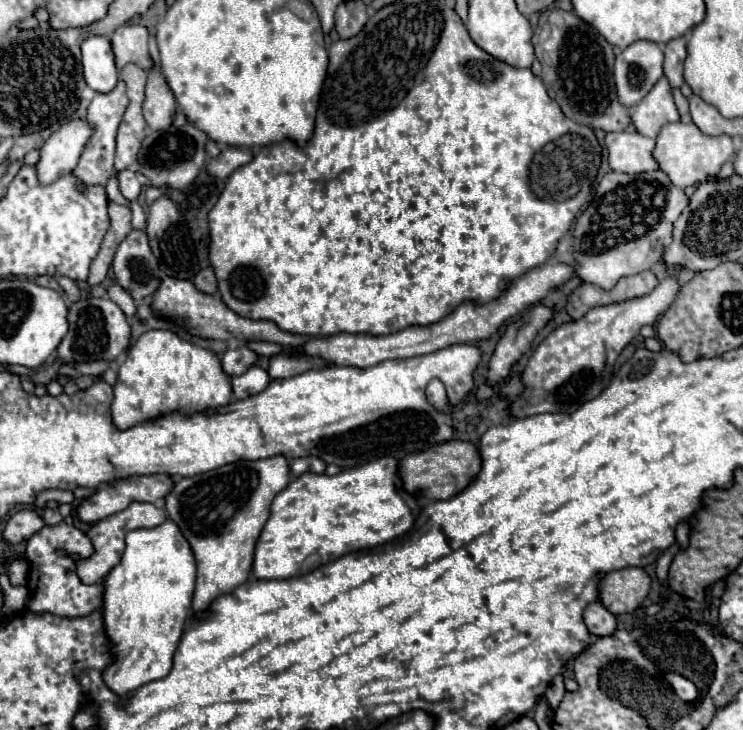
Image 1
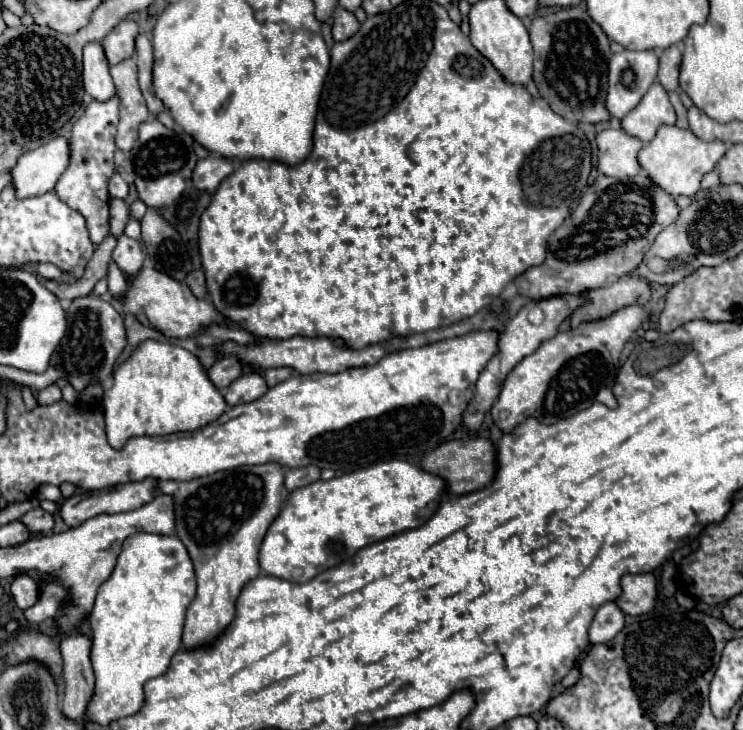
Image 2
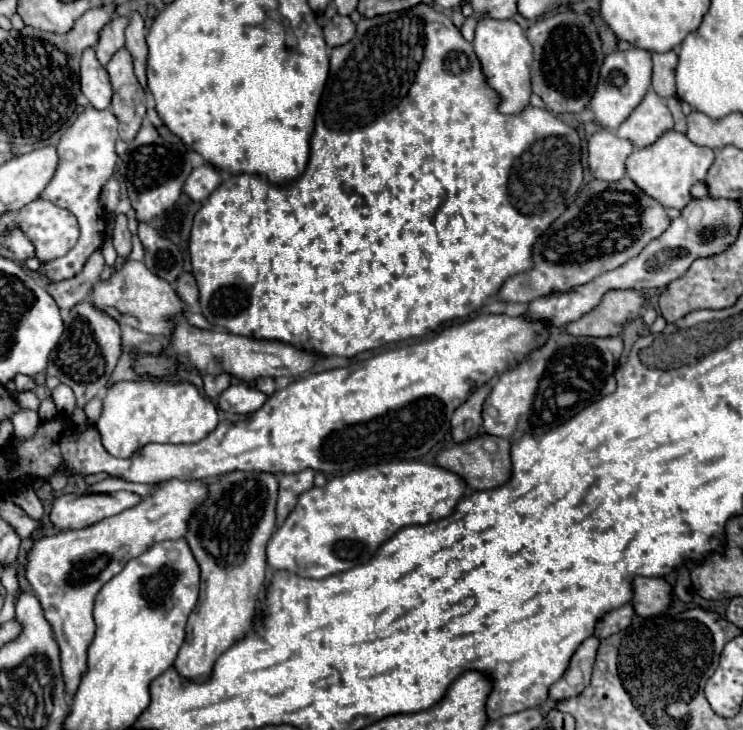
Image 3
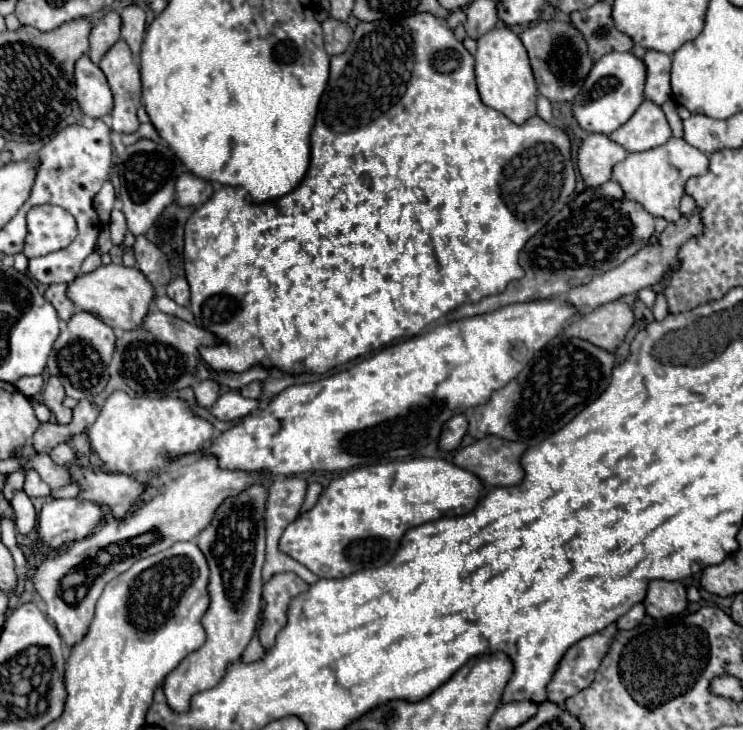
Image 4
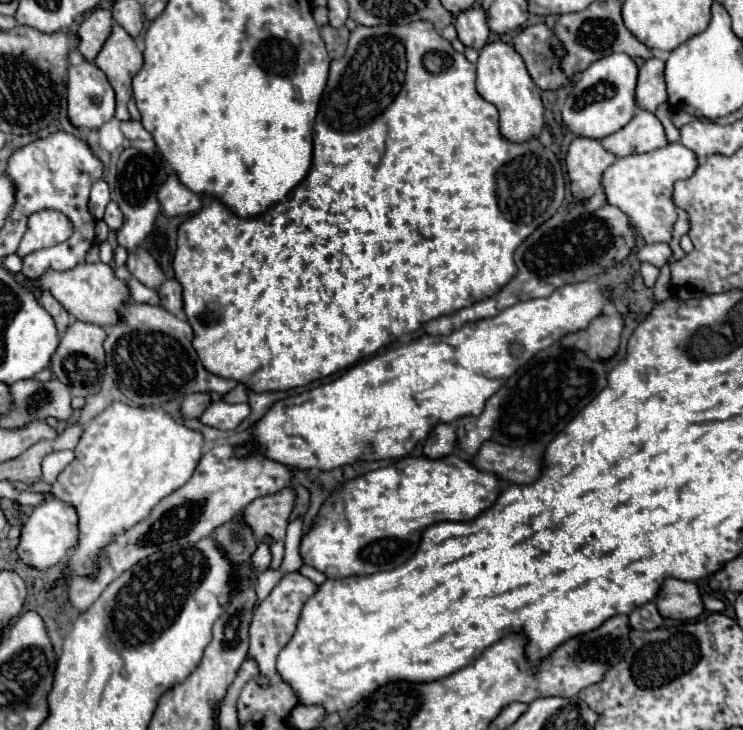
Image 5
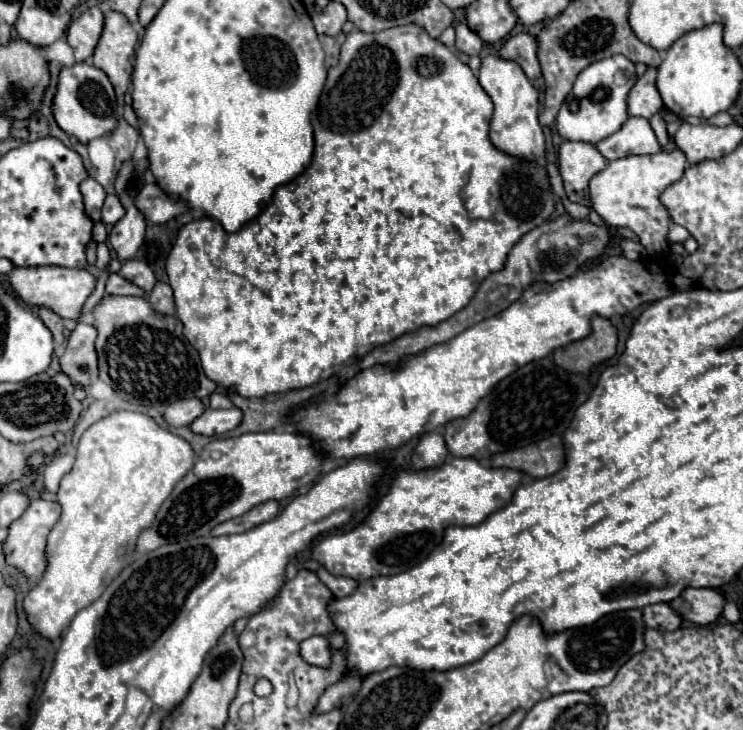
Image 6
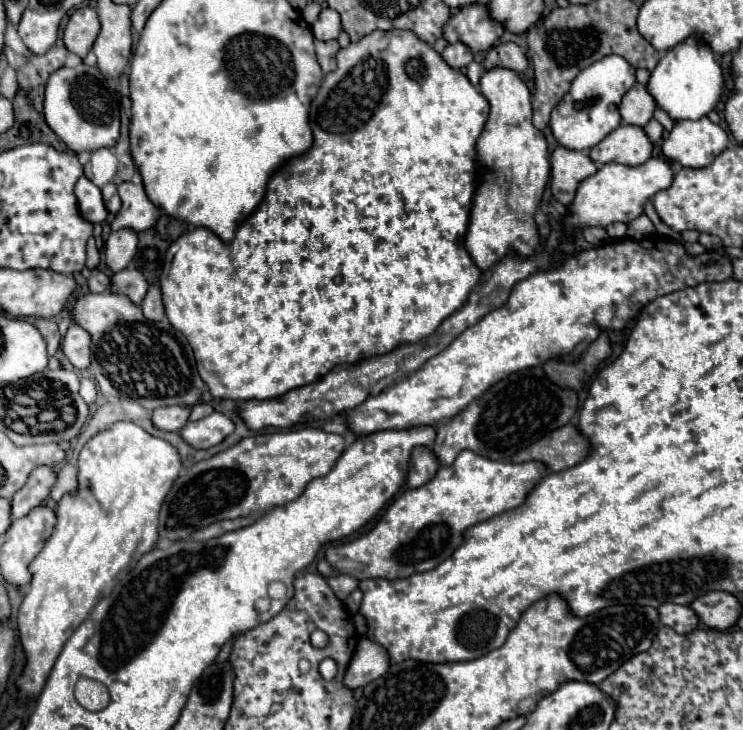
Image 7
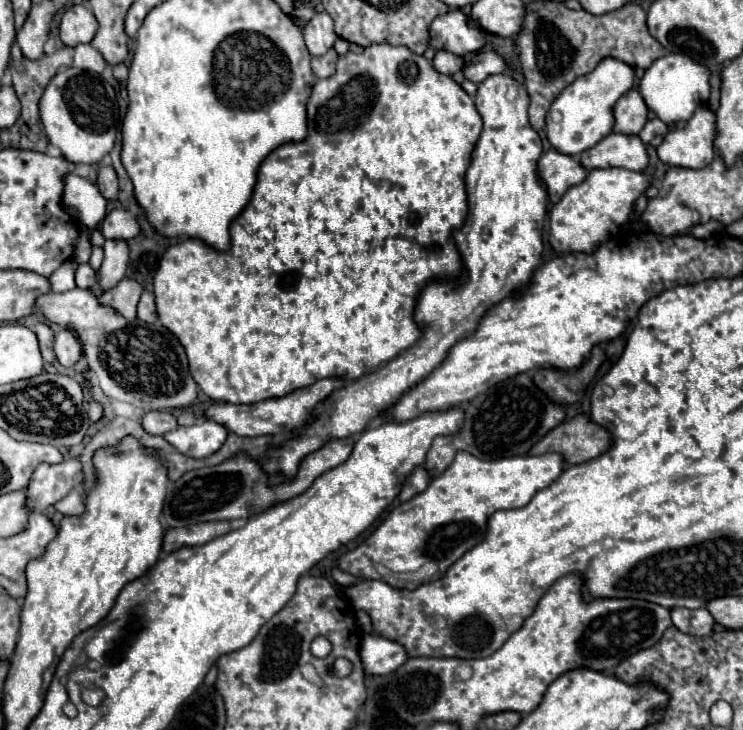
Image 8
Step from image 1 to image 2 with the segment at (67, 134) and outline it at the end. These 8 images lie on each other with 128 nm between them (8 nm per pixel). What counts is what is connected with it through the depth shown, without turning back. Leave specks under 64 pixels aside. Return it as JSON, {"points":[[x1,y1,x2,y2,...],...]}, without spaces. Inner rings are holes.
{"points":[[56,136,40,148,22,154,18,158,18,164,10,170,16,196,30,198,50,192,68,164,70,148,66,136]]}

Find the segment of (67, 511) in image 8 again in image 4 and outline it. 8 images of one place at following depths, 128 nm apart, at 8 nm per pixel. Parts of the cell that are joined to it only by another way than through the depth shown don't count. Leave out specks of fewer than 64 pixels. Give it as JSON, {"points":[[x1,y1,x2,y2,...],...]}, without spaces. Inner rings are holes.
{"points":[[58,444,58,446,50,452,50,456,52,456,52,460,54,460,56,464,60,464,60,466,66,466,66,464,70,464,70,462,74,460,74,452,72,452,72,448,70,448,68,444]]}

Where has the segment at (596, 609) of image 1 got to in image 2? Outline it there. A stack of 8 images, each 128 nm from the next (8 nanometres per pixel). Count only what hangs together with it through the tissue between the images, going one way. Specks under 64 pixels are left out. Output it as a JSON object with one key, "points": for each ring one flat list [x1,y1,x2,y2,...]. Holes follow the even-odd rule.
{"points":[[606,602,602,604,596,614,594,620,590,624,590,642,608,642,612,640,620,630,624,628,624,614,620,612,620,608,616,608,614,602]]}

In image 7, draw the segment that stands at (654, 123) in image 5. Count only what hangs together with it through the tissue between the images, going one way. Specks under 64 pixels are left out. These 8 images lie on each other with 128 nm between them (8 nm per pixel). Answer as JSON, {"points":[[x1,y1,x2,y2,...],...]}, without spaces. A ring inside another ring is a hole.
{"points":[[620,124,614,132,610,132,600,144,590,150,590,158,596,164,628,164,638,166,644,164,652,156,652,142,646,136,642,126]]}

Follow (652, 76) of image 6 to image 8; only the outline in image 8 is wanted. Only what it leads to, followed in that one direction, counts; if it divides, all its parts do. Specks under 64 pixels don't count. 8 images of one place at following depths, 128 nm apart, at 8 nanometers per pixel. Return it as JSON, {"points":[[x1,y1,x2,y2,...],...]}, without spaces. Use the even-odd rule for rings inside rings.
{"points":[[636,88,628,90,614,108,616,116,616,132,622,134,638,134,648,120,648,106]]}

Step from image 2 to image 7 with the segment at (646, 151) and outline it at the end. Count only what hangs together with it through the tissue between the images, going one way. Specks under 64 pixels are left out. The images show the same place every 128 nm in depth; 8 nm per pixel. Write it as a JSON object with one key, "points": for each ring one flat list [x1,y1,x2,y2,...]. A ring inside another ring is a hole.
{"points":[[650,158,644,164,638,166,626,166,608,162,600,166,600,170,592,176,588,176,580,186,574,202,568,208,568,218,564,220,564,226,568,232,580,230,584,226,608,226,614,222,628,224,630,220,644,214,644,204,660,190,670,188,674,180,672,164,664,158]]}

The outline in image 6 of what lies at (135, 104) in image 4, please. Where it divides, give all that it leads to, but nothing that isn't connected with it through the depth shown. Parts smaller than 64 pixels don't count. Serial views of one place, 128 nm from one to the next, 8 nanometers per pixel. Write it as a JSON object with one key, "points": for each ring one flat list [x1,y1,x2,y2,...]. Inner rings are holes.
{"points":[[110,10,104,14,104,32,92,60,94,66,104,70,114,84,120,104,124,104,124,94,132,78,136,42,138,34,120,12]]}

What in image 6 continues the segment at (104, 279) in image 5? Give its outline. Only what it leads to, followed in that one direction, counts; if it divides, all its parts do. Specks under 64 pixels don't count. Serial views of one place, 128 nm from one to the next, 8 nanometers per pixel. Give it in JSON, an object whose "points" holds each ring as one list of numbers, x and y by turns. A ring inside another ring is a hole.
{"points":[[40,266,40,268,14,268,10,272,10,284,26,304,48,306,62,318,78,320,82,306,96,288,96,278,88,268,62,268,62,266]]}

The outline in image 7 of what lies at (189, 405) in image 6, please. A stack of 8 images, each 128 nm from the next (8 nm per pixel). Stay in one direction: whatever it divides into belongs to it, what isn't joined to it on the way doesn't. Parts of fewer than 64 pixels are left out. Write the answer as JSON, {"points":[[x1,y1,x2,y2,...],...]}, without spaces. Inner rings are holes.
{"points":[[164,406,154,410,154,424,158,430,168,430,168,432,178,432,188,424,190,416,190,406]]}

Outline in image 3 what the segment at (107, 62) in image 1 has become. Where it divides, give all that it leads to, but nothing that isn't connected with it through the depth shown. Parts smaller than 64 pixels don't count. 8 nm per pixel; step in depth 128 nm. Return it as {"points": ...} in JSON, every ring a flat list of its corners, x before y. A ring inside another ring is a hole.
{"points":[[86,48,80,62,80,86,82,94,90,100,90,104,98,110,110,106,112,86,106,68,96,60,94,48]]}

